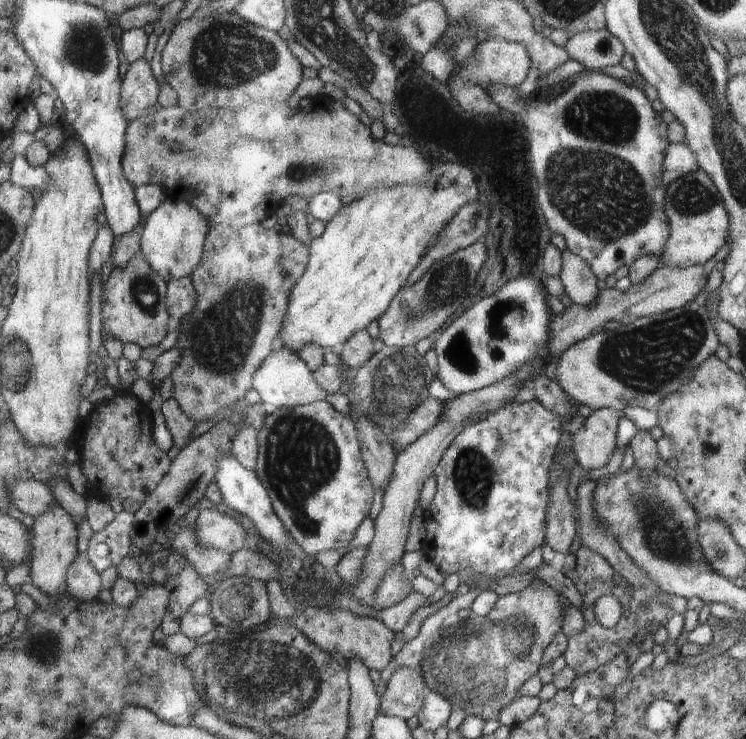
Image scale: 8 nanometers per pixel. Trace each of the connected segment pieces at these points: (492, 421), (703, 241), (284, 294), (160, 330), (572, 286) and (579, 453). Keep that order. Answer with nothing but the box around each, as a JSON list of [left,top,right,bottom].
[[421,399,562,575],[659,168,730,267],[171,224,310,424],[102,250,170,349],[559,249,598,307],[571,409,620,472]]

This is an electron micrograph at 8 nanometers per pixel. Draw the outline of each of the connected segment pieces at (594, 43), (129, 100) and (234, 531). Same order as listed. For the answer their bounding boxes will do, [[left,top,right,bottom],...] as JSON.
[[565,27,625,71],[120,58,158,120],[195,507,246,555]]

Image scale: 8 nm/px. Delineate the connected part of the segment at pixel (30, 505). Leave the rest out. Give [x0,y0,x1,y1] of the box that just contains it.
[11,479,56,517]

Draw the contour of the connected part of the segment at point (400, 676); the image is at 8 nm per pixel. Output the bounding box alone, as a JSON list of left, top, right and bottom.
[379,666,427,720]

